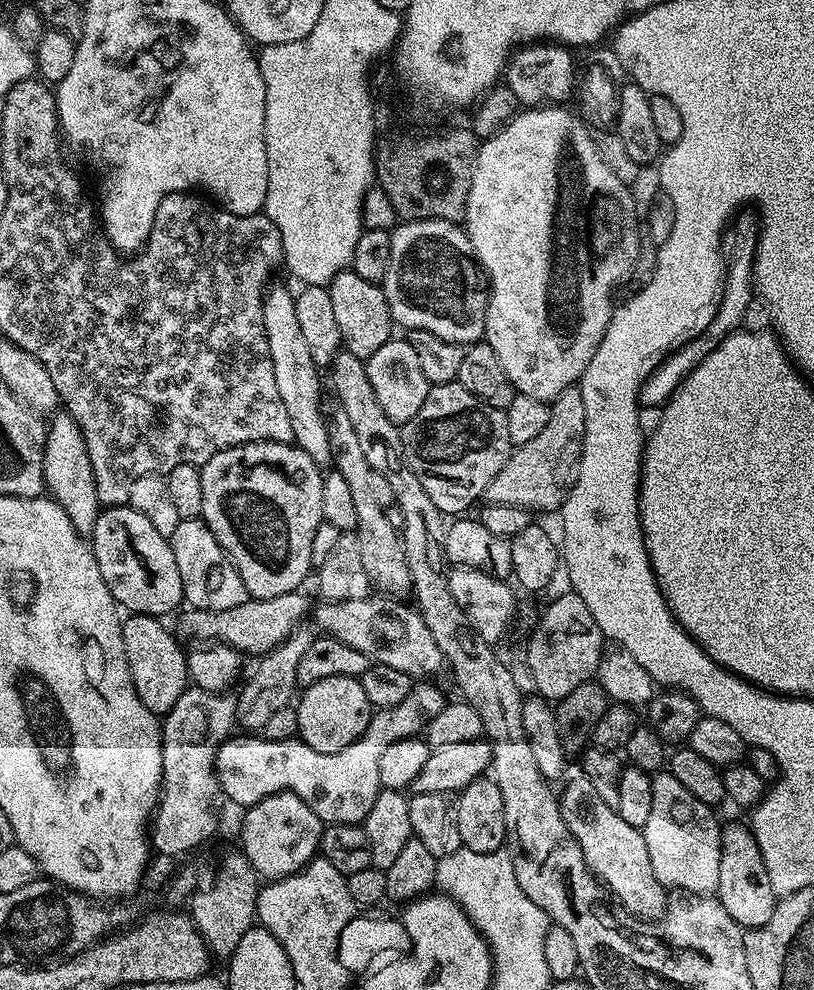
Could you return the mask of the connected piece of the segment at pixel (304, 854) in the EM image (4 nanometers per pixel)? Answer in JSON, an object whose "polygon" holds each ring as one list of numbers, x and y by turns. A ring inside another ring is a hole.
{"polygon":[[275,792,262,798,243,813,244,825,240,828,240,840,244,857,252,863,252,869,264,878,293,876,306,867,320,852,320,836,325,830,324,821,293,792]]}

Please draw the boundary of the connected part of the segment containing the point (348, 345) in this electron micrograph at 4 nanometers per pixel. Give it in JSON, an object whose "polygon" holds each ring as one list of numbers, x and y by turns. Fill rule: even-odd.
{"polygon":[[345,270,332,279,327,290,330,302,334,302,334,319,338,322,343,351,367,361,368,357,374,354,374,350,378,350,378,346,393,339,394,321,384,297,383,287,379,283,358,278,356,272]]}

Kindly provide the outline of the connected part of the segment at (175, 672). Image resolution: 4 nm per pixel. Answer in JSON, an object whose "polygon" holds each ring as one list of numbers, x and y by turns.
{"polygon":[[135,614,125,615,122,620,122,646,126,650,126,662,134,690,142,706,146,706,146,710,150,710,158,718,167,716,174,702,178,702,178,698,182,698,182,694,190,686,185,649,180,649,181,641,168,633,164,623,163,619,155,616]]}

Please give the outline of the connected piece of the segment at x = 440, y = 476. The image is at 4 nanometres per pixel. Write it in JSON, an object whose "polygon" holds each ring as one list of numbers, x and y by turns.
{"polygon":[[458,382,451,384,434,384,431,385,426,394,426,398,422,402,422,410,418,410,418,414,414,414,414,418,410,418,400,428,400,437,402,438,402,446,404,447,404,457,407,458,408,464,414,470,414,474,418,478,418,482,422,482,422,490,426,490,426,494,430,498,432,508,440,512,456,512,452,514,464,514,468,507,477,499,478,501,484,495,484,488,490,486,490,482,498,474,498,470,502,470,502,466,506,466,509,456,512,454,513,444,510,442,510,430,506,430,506,414,503,408,495,408,486,402,482,402,478,398,474,398,474,394,470,394,470,390,466,390,466,386,462,386]]}

